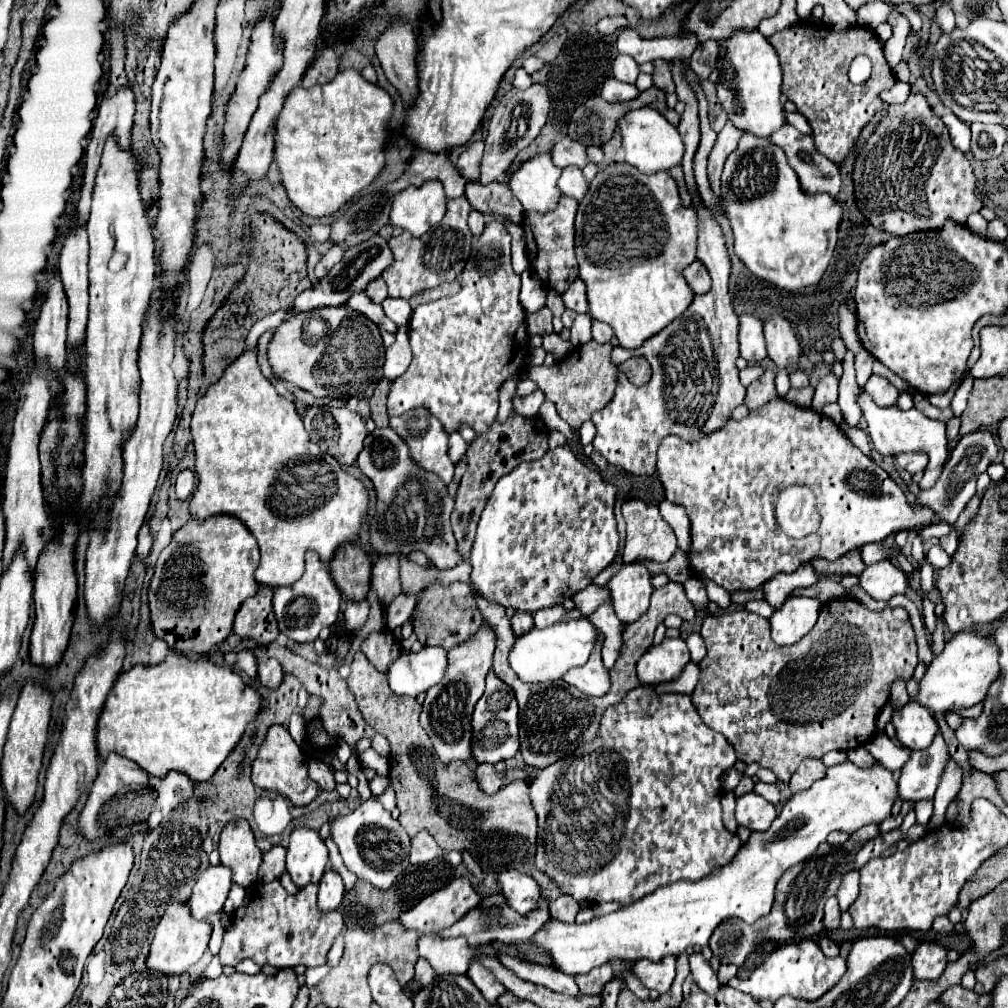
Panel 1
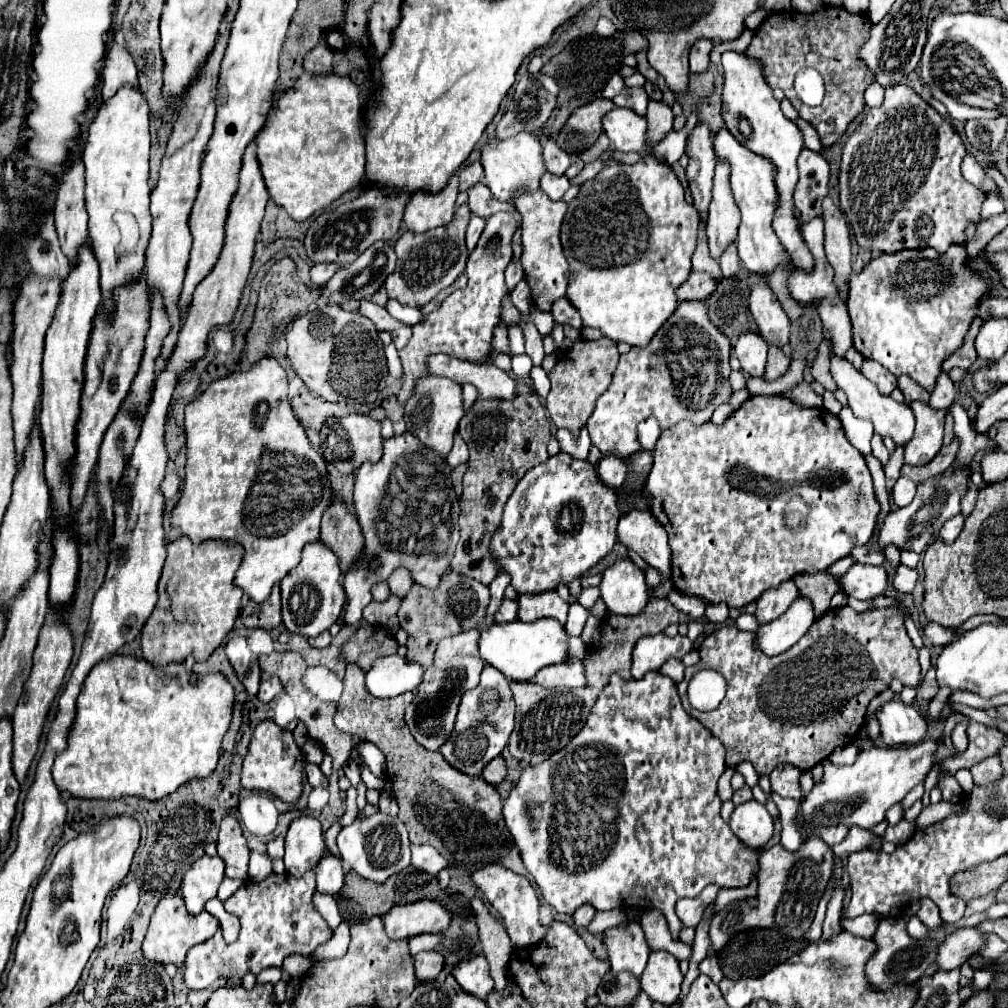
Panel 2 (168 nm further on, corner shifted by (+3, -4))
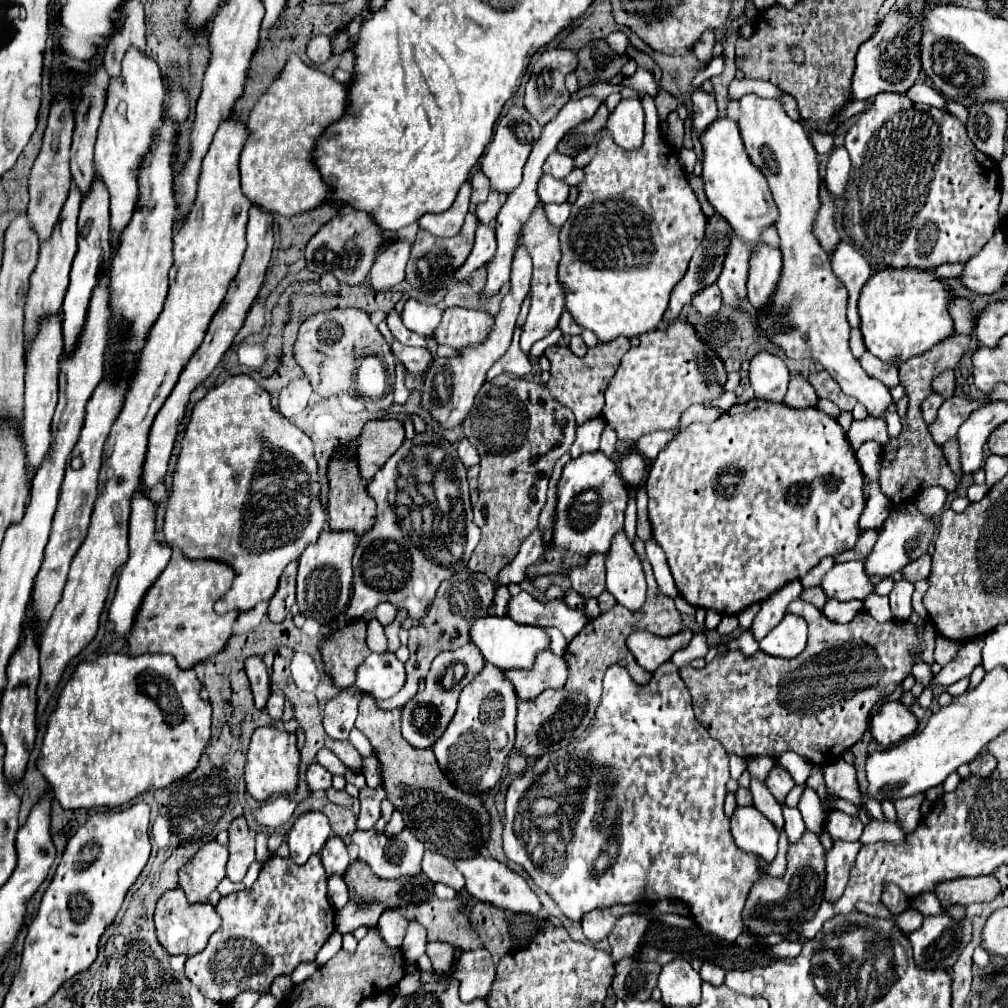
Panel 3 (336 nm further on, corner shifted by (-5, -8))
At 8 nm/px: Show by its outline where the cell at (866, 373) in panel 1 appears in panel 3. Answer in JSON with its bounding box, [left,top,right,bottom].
[850,329,866,359]

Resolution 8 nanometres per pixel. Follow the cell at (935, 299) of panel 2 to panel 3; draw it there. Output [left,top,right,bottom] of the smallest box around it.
[858,269,956,365]

